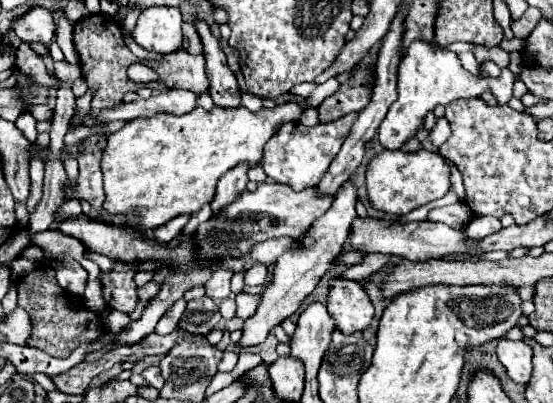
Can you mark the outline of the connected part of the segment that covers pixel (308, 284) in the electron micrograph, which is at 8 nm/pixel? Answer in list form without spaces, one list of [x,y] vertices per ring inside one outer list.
[[[346,182],[342,184],[342,188],[336,192],[336,200],[334,204],[330,206],[330,210],[318,218],[312,228],[310,228],[310,234],[304,236],[302,244],[304,244],[304,250],[302,252],[286,252],[286,256],[282,256],[282,260],[278,260],[276,268],[274,268],[274,280],[270,284],[270,288],[262,294],[262,302],[256,310],[256,314],[252,318],[246,320],[244,324],[244,330],[242,330],[242,346],[258,346],[260,342],[266,340],[268,332],[280,324],[284,318],[292,316],[300,302],[312,294],[312,290],[316,288],[318,280],[324,276],[324,272],[330,268],[334,256],[338,252],[342,252],[344,248],[344,242],[348,238],[348,232],[350,232],[350,224],[352,220],[356,218],[356,210],[354,210],[354,204],[356,204],[356,188],[354,184]]]

